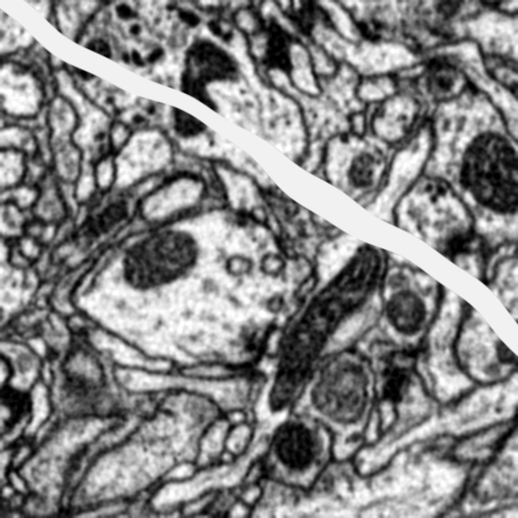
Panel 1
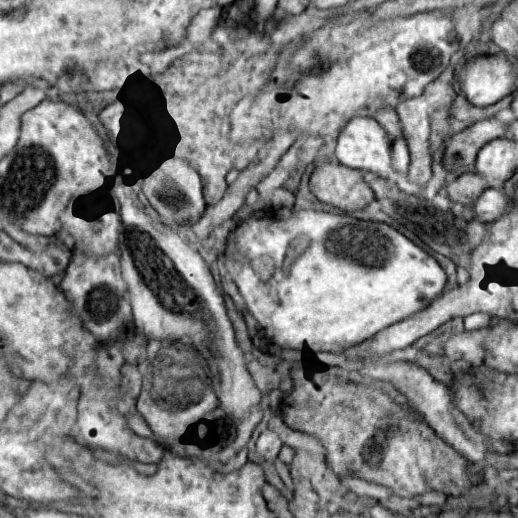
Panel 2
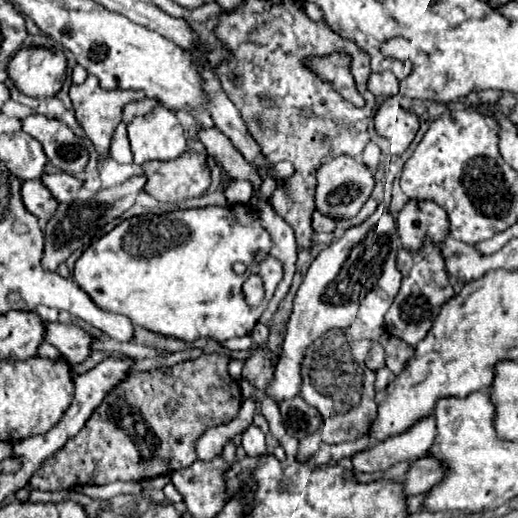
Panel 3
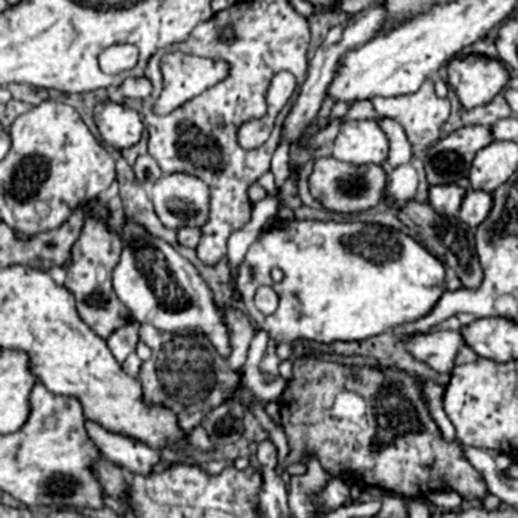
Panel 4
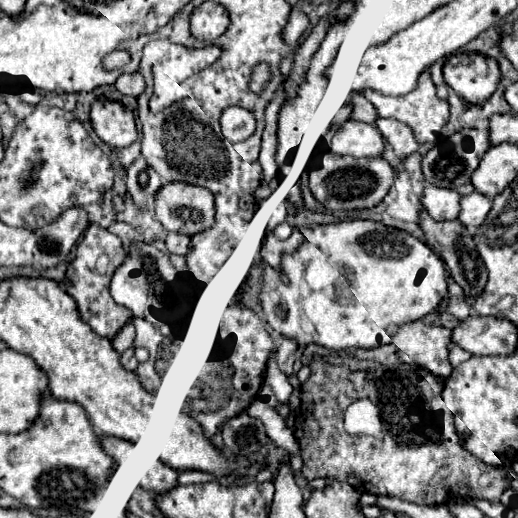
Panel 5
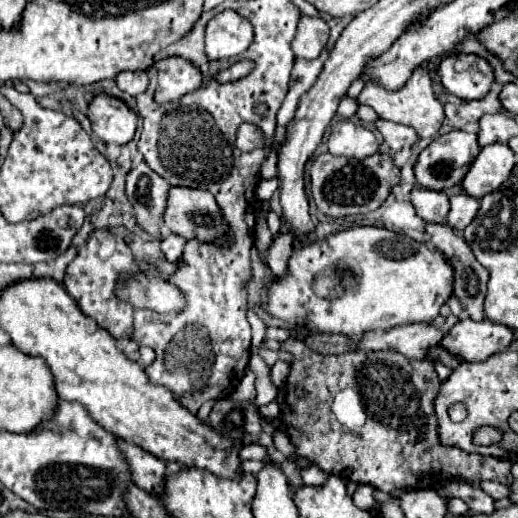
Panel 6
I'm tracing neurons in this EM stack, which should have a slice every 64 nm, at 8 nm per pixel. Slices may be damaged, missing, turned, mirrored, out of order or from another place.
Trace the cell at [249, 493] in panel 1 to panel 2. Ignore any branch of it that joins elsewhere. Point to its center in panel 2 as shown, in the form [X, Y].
[278, 505]

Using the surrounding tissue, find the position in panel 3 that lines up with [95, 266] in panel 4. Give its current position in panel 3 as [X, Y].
[419, 274]

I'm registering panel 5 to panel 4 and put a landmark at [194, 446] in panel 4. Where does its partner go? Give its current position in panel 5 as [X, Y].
[210, 458]

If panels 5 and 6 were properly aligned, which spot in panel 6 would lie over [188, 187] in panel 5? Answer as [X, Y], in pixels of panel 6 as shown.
[190, 186]

